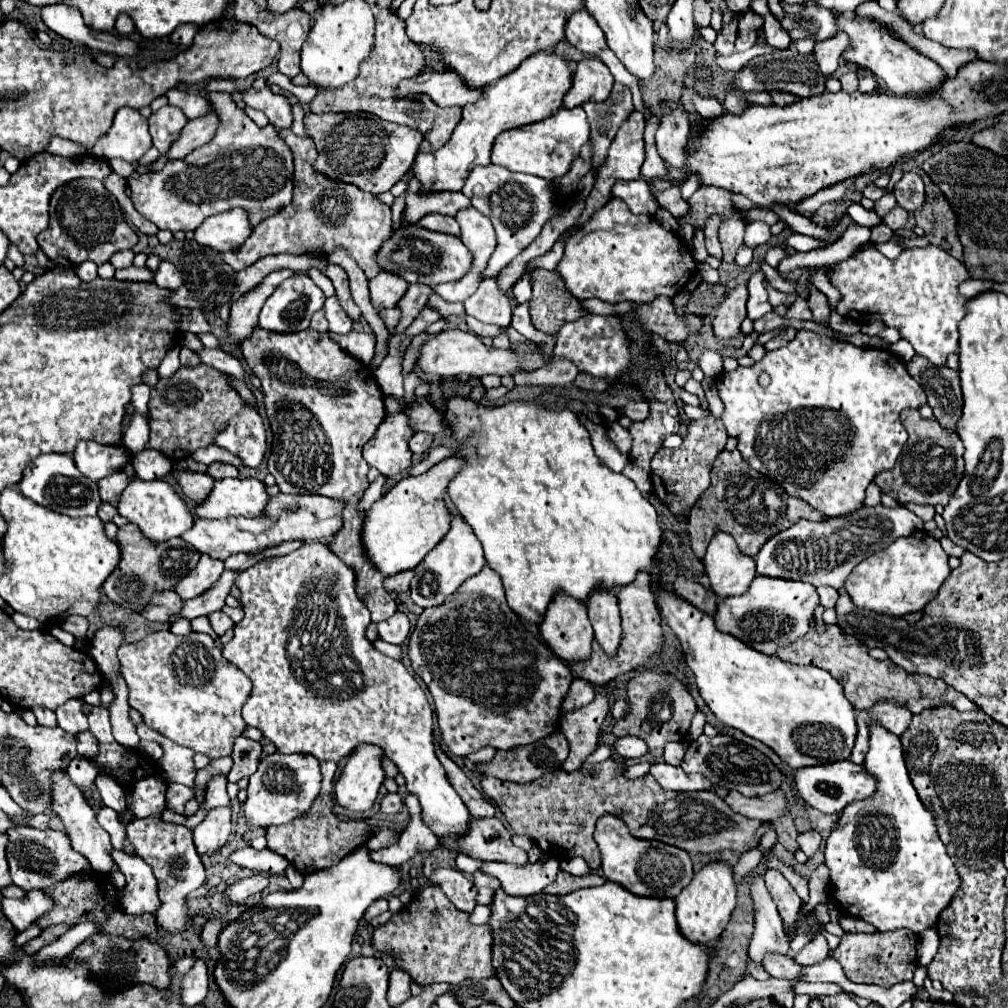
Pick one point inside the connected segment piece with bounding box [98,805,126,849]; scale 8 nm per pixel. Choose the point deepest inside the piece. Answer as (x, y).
(108, 818)

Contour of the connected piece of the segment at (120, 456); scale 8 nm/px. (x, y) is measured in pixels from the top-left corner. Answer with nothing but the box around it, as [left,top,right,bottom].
[72,441,130,481]

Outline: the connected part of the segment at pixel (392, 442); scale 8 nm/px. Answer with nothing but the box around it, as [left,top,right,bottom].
[364,413,412,477]

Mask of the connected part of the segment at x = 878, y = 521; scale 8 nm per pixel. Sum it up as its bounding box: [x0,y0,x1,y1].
[756,505,924,589]

